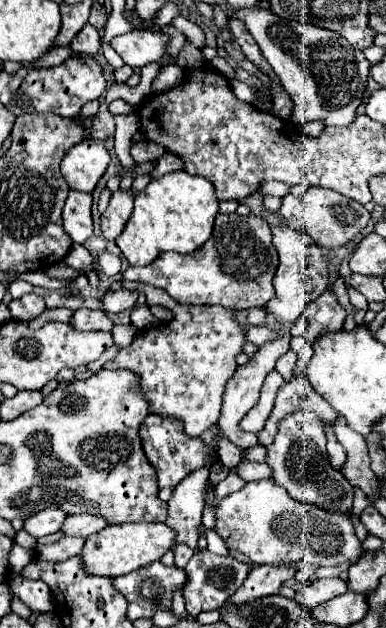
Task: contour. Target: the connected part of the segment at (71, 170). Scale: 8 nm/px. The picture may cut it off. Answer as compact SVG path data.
M89 139L69 149L65 159L61 161L61 173L69 189L91 193L109 161L111 157L105 145Z

